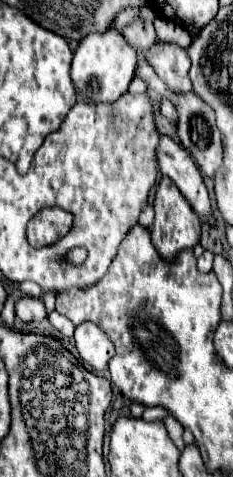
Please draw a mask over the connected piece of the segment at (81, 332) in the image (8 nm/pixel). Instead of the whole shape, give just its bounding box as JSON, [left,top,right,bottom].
[73,324,115,372]

